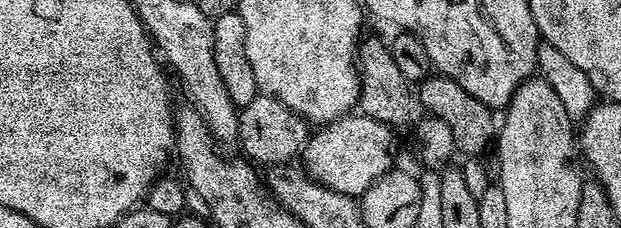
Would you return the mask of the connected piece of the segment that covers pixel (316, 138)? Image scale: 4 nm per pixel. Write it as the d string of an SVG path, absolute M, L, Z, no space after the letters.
M349 113L333 123L325 123L317 133L309 134L308 142L302 152L302 170L315 183L326 189L334 189L334 193L363 197L366 189L374 185L390 170L392 163L393 128L387 127L382 121L372 119L363 113Z

